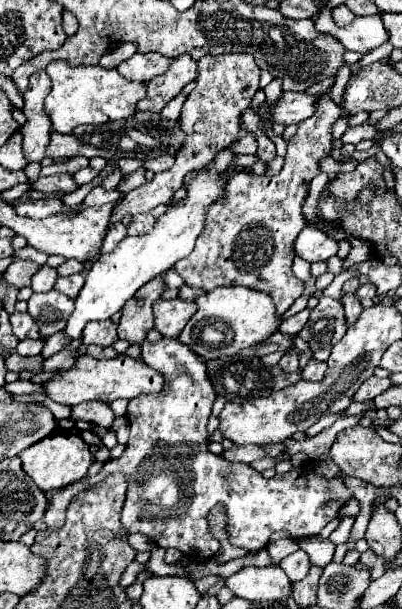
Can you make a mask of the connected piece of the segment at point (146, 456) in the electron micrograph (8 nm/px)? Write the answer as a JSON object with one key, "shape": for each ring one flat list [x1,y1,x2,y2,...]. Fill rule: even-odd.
{"shape":[[163,337,157,343,143,343,141,345,141,359,155,367,157,371,163,373,165,377,165,389,155,395,141,395,129,401,127,407,127,419,131,423,131,437,127,443,125,453,119,459,111,459,103,465,101,473,87,479,87,481,77,481,57,493,49,495,49,507,45,511,45,523,51,531,61,529,65,525,65,513,69,503,81,493,81,489,87,489,91,485,97,485,103,481,109,473,123,473,127,477,127,499,125,507,121,513,121,525,127,529,127,533,143,533,147,535,155,545,159,547,173,547,181,551,185,557,193,561,205,561,211,559,219,549,221,543,209,533,207,525,207,513,217,505,223,503,227,507,227,529,229,529,229,541,235,547,247,549,249,553,257,553,267,547,269,539,277,531,287,531,289,539,299,541,307,537,315,537,327,521,335,517,327,517,327,511,339,511,351,497,351,489,345,485,345,479,341,475,337,477,321,477,313,461,309,459,307,463,293,467,289,473,275,475,271,479,265,479,261,473,257,473,251,465,247,463,229,463,227,459,213,455,209,451,209,431,207,431,207,421,211,417,211,407,217,395,207,379,205,373,205,361,199,359,189,347,179,343,177,339,167,339]]}

